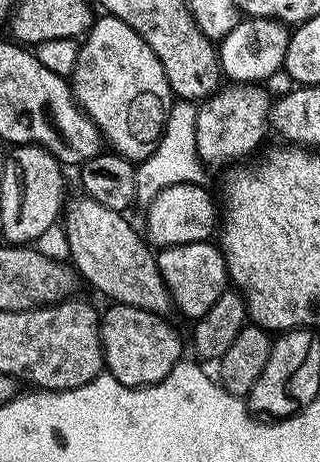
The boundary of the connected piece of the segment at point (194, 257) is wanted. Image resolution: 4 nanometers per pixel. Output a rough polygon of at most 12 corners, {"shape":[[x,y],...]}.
{"shape":[[218,245],[168,246],[157,265],[170,305],[203,318],[229,280]]}

